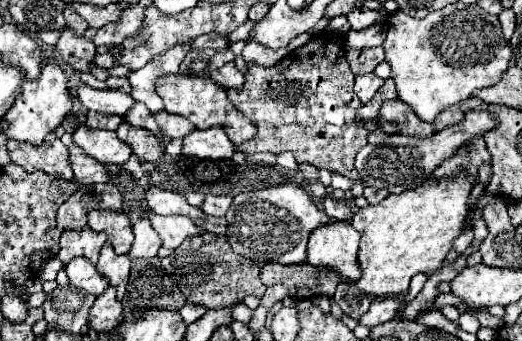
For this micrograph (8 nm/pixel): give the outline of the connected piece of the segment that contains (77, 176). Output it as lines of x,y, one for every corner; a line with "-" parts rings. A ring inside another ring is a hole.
63,134
61,136
63,144
69,150
71,156
71,168
73,168
73,182
81,182
83,186
91,186
91,184
99,184
99,182
109,182
109,170
105,164
97,162
93,156
85,154
73,140
71,134

